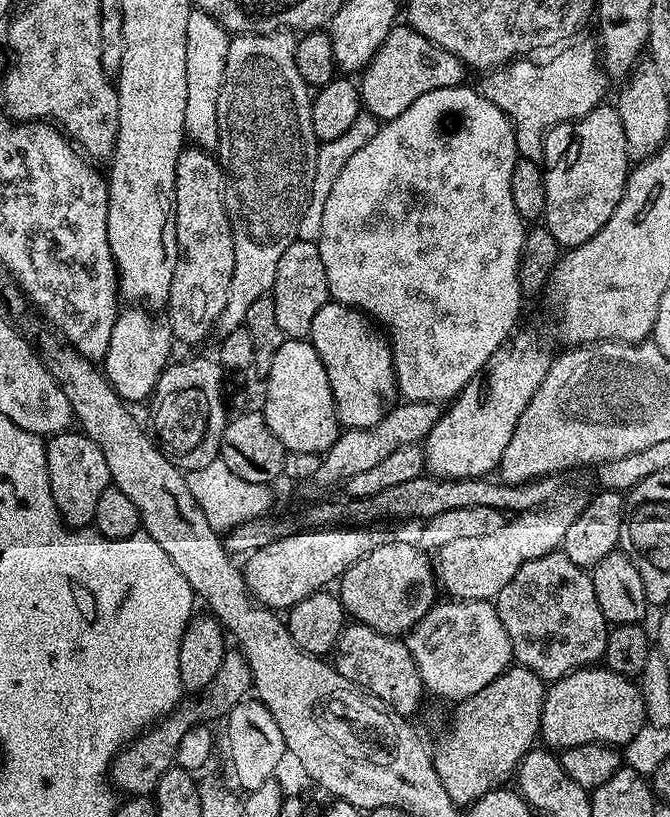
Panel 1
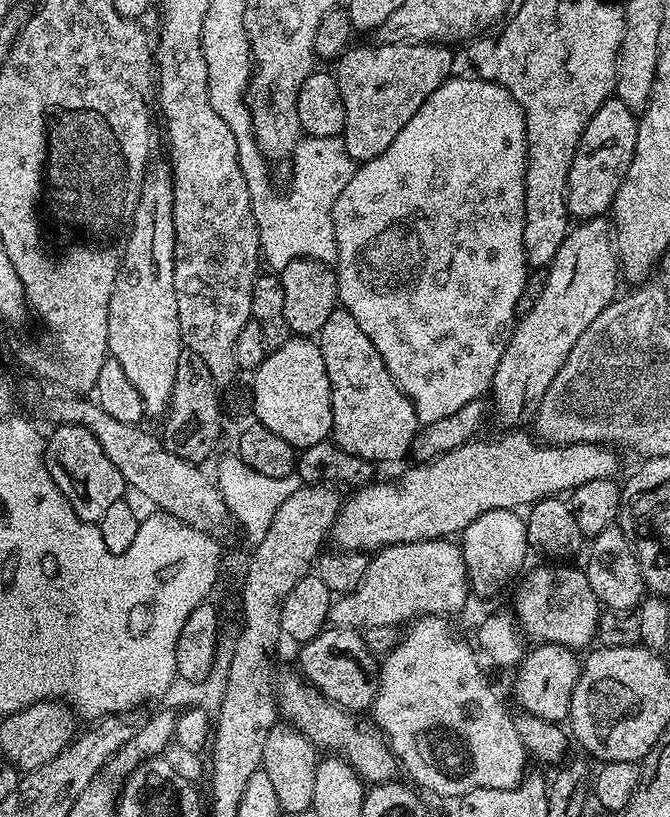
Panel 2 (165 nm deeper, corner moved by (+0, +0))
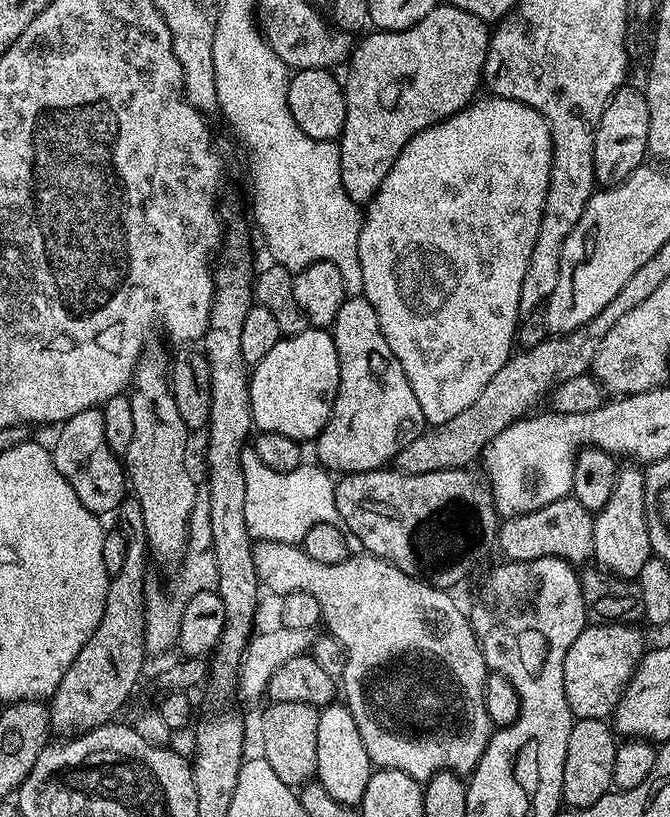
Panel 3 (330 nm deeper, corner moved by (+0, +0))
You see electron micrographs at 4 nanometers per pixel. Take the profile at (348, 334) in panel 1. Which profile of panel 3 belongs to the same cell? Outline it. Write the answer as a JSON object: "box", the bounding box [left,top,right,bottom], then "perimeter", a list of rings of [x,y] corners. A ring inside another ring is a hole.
{"box":[314,295,425,473],"perimeter":[[[364,295],[348,296],[344,299],[330,331],[338,350],[340,389],[332,408],[332,416],[320,432],[314,447],[320,455],[319,463],[333,473],[373,472],[376,468],[383,468],[389,462],[395,461],[396,455],[425,431],[422,406],[418,406],[418,398],[414,398],[414,390],[410,390],[410,382],[402,370],[402,362],[398,362],[394,350],[390,350],[382,334],[378,314],[374,314],[374,306],[370,306]]]}

